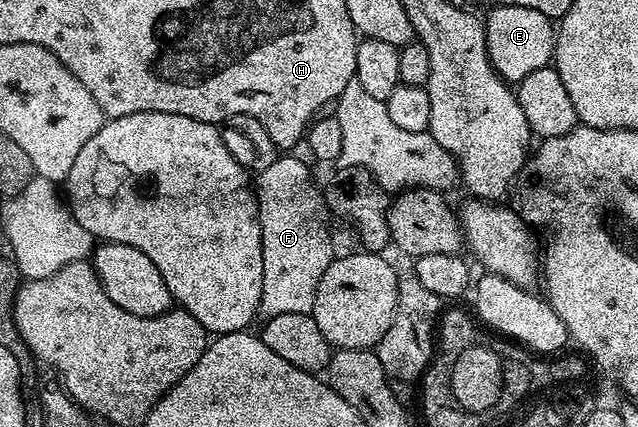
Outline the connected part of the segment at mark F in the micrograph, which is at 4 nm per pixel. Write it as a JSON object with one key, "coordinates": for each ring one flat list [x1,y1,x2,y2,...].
{"coordinates":[[293,154,280,155,269,169,258,175,257,215,262,234,262,298,259,316,309,314,317,283,331,264,333,251,314,230,309,218,315,208,315,182,310,168]]}

